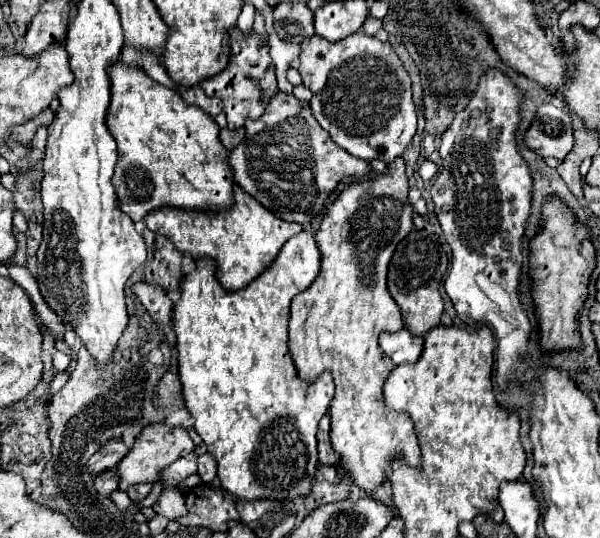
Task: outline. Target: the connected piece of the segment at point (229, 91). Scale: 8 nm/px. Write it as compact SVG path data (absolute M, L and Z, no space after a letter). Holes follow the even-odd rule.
M238 27L230 31L230 65L226 73L220 73L218 77L210 77L202 81L202 89L208 97L218 97L224 103L224 113L228 119L228 129L240 129L244 125L246 117L260 117L264 113L264 105L270 95L278 91L276 77L274 77L274 65L268 55L268 45L260 39L256 31L252 31L250 37L246 37ZM264 95L264 105L262 105Z

